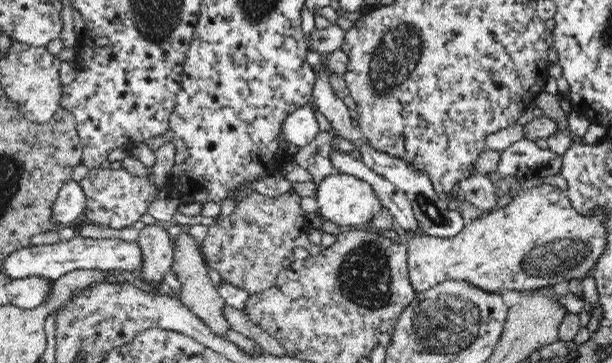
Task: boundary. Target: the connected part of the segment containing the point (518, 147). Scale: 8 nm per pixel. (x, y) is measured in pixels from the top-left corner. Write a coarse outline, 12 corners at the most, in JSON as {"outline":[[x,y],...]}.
{"outline":[[521,139],[496,172],[522,181],[560,173],[562,157]]}

